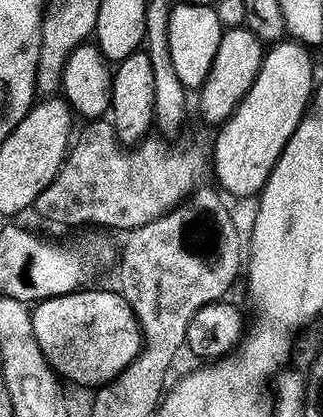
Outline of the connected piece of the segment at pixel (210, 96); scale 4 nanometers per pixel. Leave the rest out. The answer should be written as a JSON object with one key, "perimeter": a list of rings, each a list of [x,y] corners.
{"perimeter":[[[246,25],[224,29],[221,44],[217,44],[217,56],[209,68],[209,76],[197,90],[199,114],[205,121],[214,124],[227,121],[227,117],[239,107],[240,100],[249,92],[263,63],[264,53],[264,43]]]}

